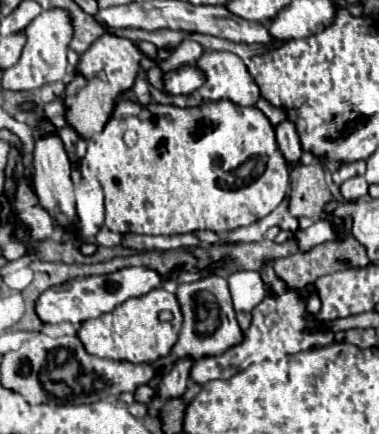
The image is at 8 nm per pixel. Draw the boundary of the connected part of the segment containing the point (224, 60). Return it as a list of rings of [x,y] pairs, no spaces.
[[[205,50],[197,60],[197,66],[205,70],[205,82],[199,90],[203,100],[215,102],[229,98],[239,106],[255,106],[259,100],[259,88],[239,56],[231,52]]]

